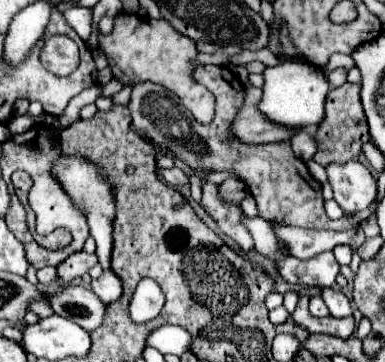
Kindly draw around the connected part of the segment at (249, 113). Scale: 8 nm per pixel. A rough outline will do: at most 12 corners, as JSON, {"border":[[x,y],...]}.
{"border":[[248,88],[230,126],[246,144],[290,138],[288,128],[268,122],[256,110],[260,88]]}

